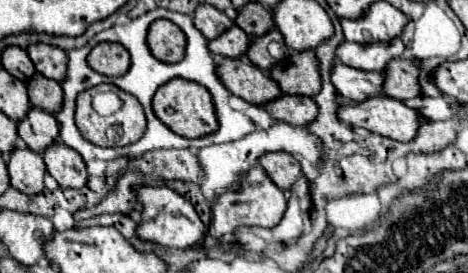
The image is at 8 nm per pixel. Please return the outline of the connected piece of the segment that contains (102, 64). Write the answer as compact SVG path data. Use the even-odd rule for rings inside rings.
M98 43L88 55L88 65L102 75L118 77L130 67L130 55L120 43Z

